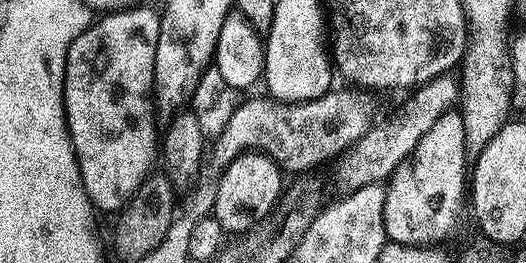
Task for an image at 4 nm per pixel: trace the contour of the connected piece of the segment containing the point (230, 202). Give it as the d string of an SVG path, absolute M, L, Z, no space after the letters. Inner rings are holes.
M248 152L237 156L237 160L230 162L227 169L218 175L213 216L223 226L224 231L250 231L252 227L268 217L266 214L270 210L272 213L276 209L285 190L283 178L285 179L284 171L280 170L279 165L266 154Z

